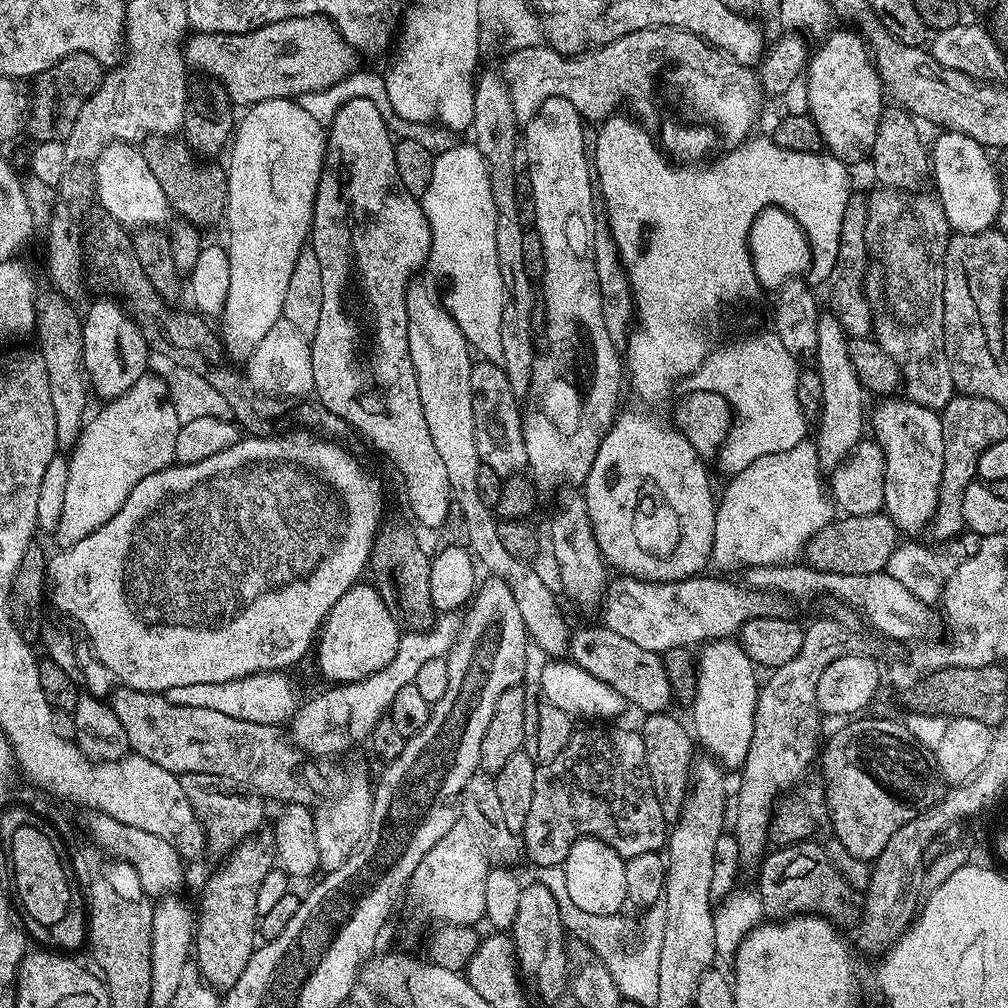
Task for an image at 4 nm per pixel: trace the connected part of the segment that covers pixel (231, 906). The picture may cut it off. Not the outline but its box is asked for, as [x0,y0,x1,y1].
[194,830,276,990]

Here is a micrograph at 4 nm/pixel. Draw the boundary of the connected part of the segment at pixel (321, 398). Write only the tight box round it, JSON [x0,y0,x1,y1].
[310,98,450,528]

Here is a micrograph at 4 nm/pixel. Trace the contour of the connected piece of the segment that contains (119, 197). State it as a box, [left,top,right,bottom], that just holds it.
[94,142,170,230]

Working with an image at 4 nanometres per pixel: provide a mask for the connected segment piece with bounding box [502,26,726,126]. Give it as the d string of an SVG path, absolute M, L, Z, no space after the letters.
M653 26L639 28L626 34L621 40L610 42L601 48L593 48L581 56L564 56L554 49L518 48L507 53L502 75L510 90L510 102L514 106L516 123L527 126L534 118L538 106L546 98L560 96L582 113L585 121L603 122L623 105L627 97L645 101L652 85L652 73L661 63L674 63L675 81L681 83L685 99L696 111L715 115L725 109L723 80L726 67L714 52L704 48L705 40L683 28Z

